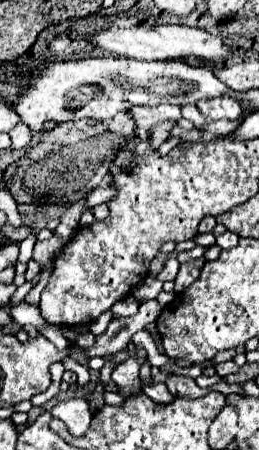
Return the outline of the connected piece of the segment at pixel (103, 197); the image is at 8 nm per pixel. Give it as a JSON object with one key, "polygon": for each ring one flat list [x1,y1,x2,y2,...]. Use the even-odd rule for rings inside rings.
{"polygon":[[98,186,90,196,88,196,88,208,90,206,98,206,98,204,102,204,102,202,110,202,114,196,118,194,118,190,116,188,112,188,112,186]]}

